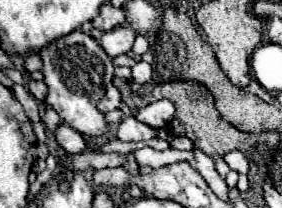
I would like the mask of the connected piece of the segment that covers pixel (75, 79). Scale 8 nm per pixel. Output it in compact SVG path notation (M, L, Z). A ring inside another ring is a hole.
M75 30L39 48L37 54L43 60L41 72L43 72L43 82L47 84L47 90L49 90L45 102L73 130L79 130L81 134L87 134L87 136L105 134L107 124L95 104L105 94L103 84L111 84L113 80L113 62L109 54L101 48L101 44L93 36L81 30Z

